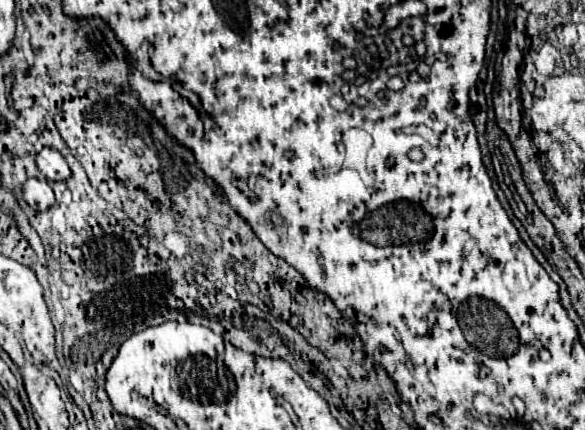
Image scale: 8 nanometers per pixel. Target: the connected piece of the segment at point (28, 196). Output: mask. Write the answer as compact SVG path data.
M38 178L26 180L22 184L22 192L24 192L24 200L34 210L48 210L54 204L54 192L44 180Z

